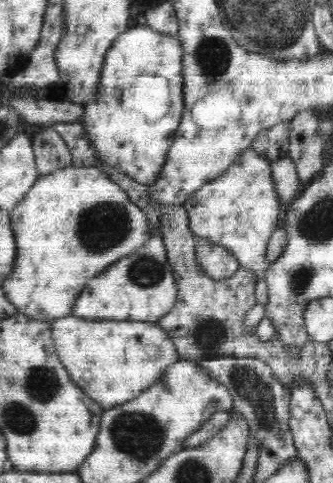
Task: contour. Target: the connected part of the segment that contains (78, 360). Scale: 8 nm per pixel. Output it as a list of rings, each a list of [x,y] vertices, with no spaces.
[[[72,315],[51,323],[56,353],[70,379],[105,410],[129,402],[161,379],[165,369],[180,359],[166,330],[152,323],[86,321]]]

